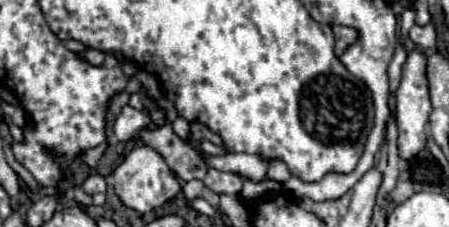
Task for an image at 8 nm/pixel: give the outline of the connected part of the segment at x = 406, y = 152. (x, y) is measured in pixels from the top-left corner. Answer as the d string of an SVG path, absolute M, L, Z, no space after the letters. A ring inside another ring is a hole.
M414 49L408 53L408 59L402 67L400 87L396 91L396 123L398 123L398 151L402 159L414 157L418 151L426 147L424 125L430 117L430 97L428 97L428 79L426 79L426 53L422 49Z

